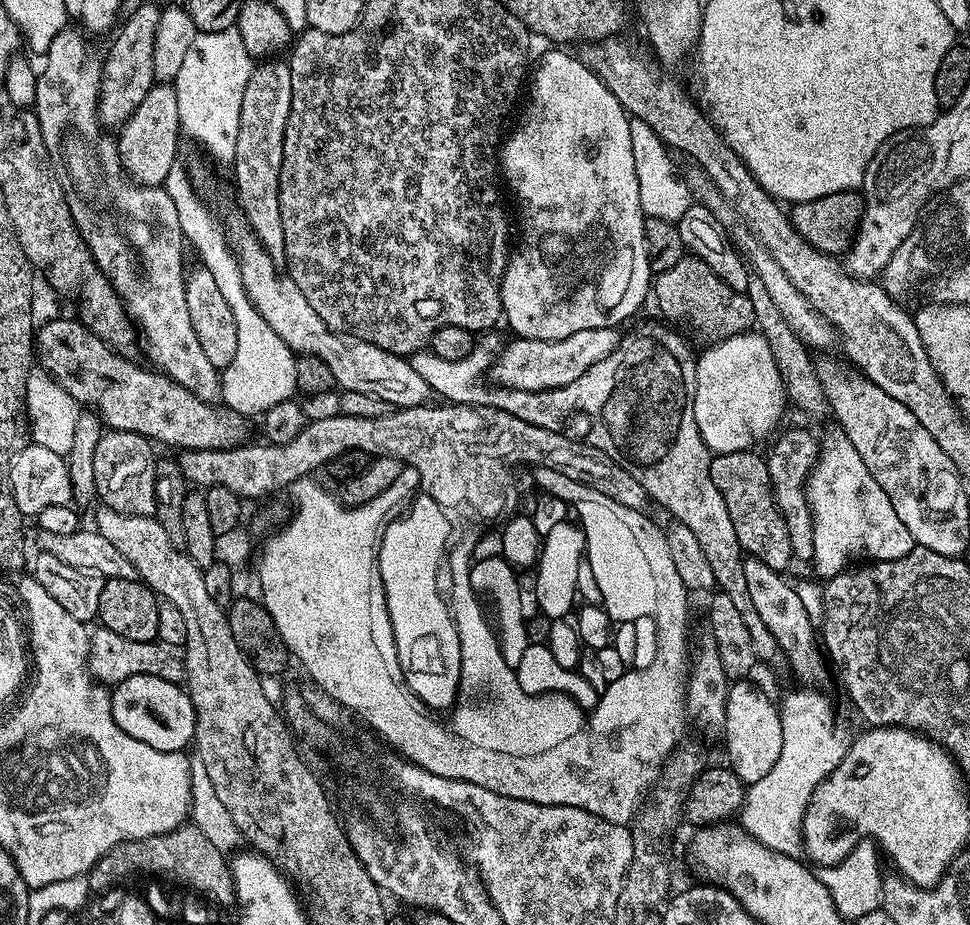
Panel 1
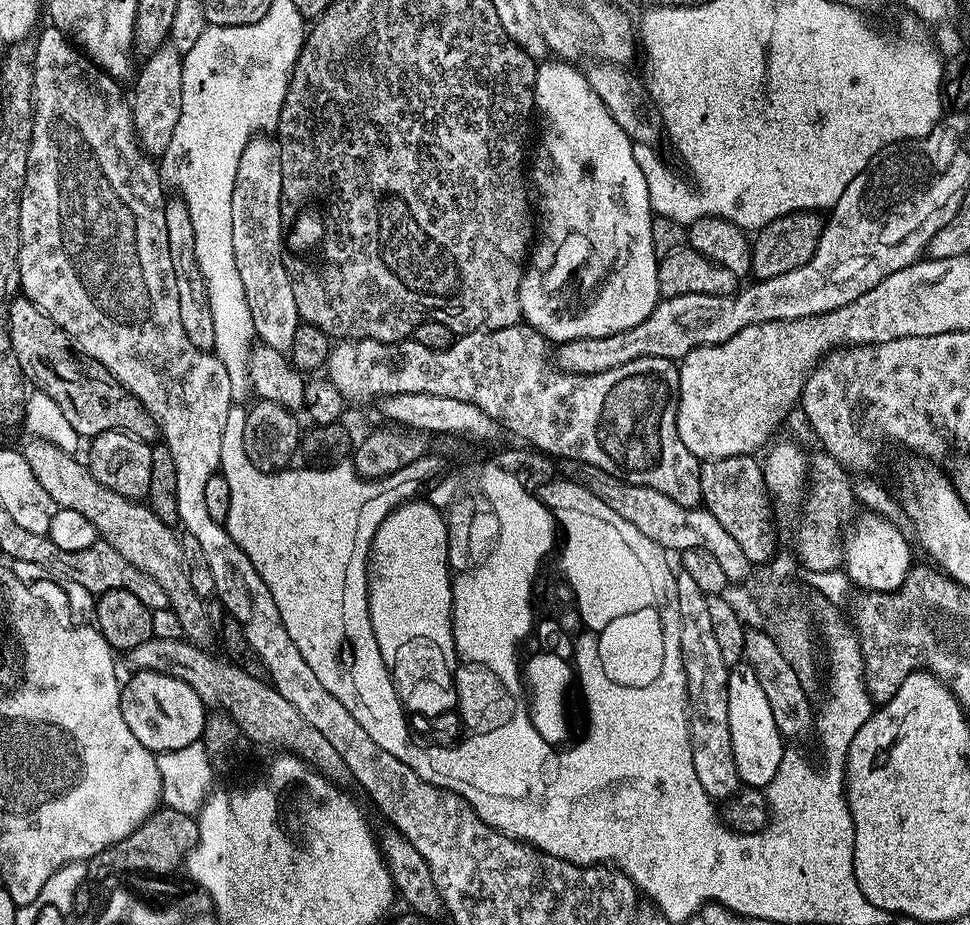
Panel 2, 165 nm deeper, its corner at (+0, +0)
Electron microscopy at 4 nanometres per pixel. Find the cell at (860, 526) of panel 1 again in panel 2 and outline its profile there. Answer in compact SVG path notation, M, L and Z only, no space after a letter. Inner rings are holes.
M864 514L855 521L844 546L843 567L857 589L869 592L893 592L906 582L914 567L913 547L881 516ZM864 516L864 517L863 517Z

